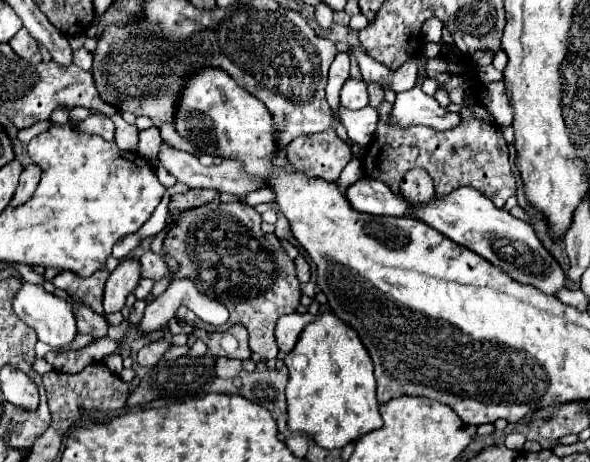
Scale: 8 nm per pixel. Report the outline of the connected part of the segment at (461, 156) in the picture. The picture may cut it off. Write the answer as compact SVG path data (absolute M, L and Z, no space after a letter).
M383 100L377 108L379 122L373 140L363 154L365 176L385 182L397 194L403 176L413 168L423 168L433 178L435 196L443 198L459 186L471 186L491 198L499 208L503 208L509 196L517 194L517 184L509 166L507 142L499 126L475 118L471 112L463 112L463 124L451 132L435 132L427 126L401 128L391 122L391 106L393 104Z

